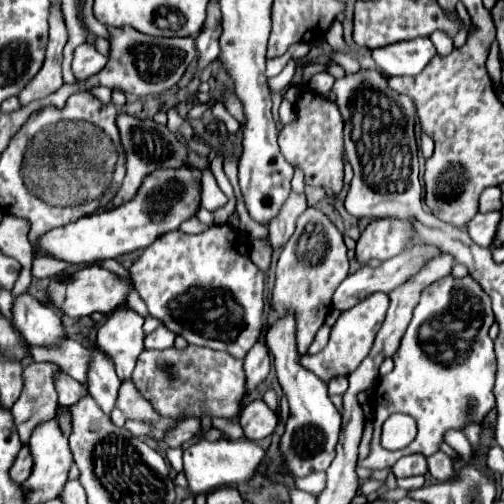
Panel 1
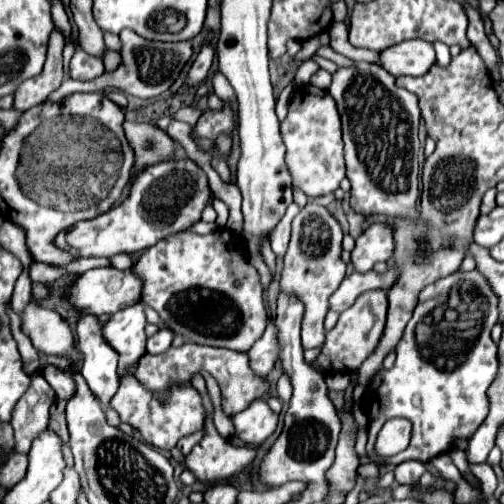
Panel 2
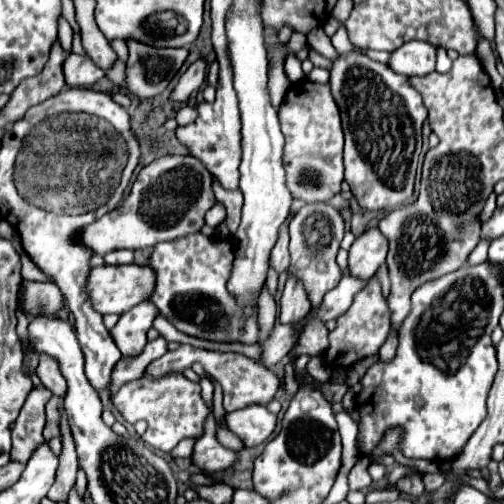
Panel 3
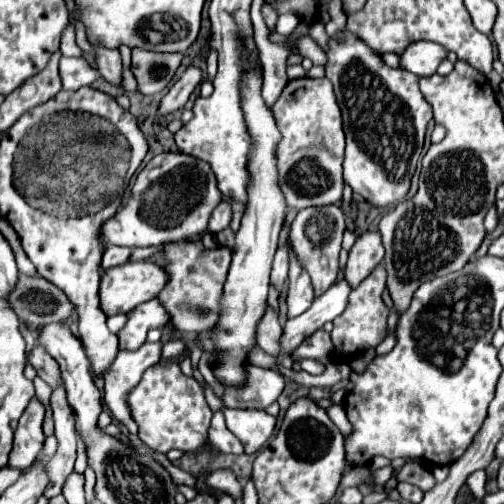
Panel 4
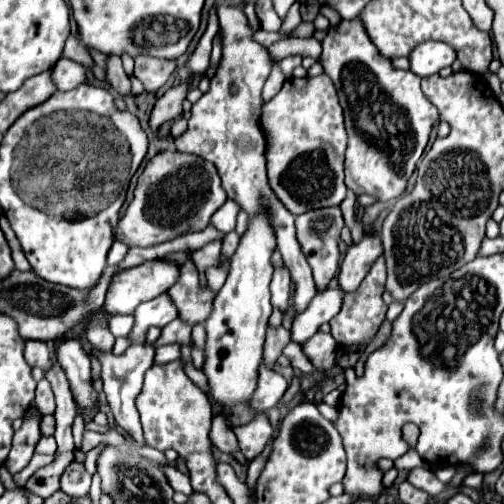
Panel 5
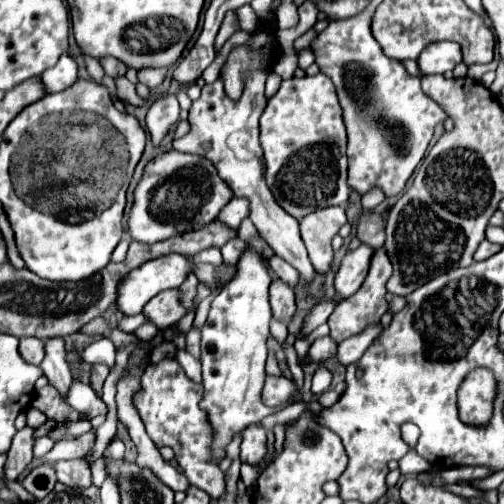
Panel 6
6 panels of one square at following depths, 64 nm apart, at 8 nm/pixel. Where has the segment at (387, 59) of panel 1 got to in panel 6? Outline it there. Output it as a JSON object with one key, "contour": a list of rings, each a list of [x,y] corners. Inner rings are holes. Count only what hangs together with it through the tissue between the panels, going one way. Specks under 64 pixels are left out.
{"contour":[[[432,42],[428,44],[420,56],[418,56],[418,68],[420,74],[444,74],[448,70],[454,70],[458,62],[462,62],[460,46],[452,42]]]}

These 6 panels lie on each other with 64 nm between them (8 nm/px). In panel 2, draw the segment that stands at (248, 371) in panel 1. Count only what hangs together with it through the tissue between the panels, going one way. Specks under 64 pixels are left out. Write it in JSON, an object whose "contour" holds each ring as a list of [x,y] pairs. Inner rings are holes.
{"contour":[[[272,322],[268,324],[266,332],[262,334],[262,338],[246,352],[250,358],[250,368],[254,370],[256,376],[266,378],[268,372],[274,368],[278,356],[278,344],[276,344],[276,328],[272,328]]]}

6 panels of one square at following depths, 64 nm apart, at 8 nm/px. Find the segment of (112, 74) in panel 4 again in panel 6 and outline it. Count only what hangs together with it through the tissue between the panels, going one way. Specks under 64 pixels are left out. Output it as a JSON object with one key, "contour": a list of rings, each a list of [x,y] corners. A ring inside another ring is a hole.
{"contour":[[[118,76],[118,78],[114,78],[114,82],[116,82],[116,94],[118,94],[120,100],[130,102],[134,106],[140,106],[142,104],[142,98],[136,94],[134,84],[126,76]]]}

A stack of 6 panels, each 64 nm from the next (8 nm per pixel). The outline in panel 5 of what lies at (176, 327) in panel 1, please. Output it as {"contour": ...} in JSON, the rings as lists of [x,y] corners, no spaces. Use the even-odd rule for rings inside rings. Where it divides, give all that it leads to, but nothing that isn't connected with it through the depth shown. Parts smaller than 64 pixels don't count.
{"contour":[[[188,258],[180,264],[180,278],[172,288],[168,288],[168,296],[178,308],[178,318],[188,326],[196,326],[210,318],[216,292],[200,282],[200,272],[192,258]]]}

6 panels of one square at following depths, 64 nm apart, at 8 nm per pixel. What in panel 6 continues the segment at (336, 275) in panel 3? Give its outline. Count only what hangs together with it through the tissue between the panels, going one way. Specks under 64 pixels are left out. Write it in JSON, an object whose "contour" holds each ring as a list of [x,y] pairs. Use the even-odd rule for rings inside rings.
{"contour":[[[342,206],[322,208],[300,220],[300,236],[306,244],[310,262],[318,274],[328,274],[332,270],[332,238],[346,222],[346,210]]]}

